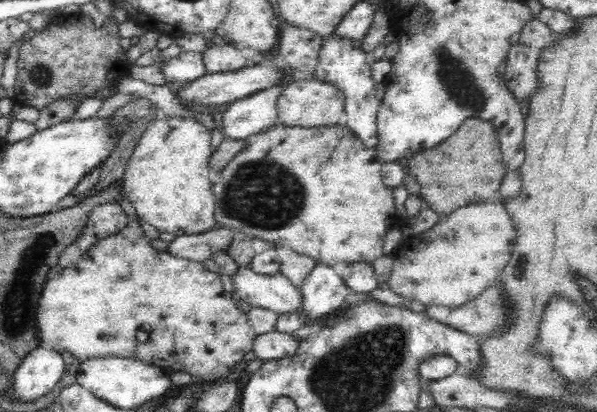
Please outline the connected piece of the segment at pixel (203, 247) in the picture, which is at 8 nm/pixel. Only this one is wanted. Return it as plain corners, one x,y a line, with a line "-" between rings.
219,227
219,231
209,231
201,235
179,235
171,243
167,243
167,253
175,255
179,259
191,259
203,263
205,259
211,259
211,253
225,251
231,245
235,231
227,227

